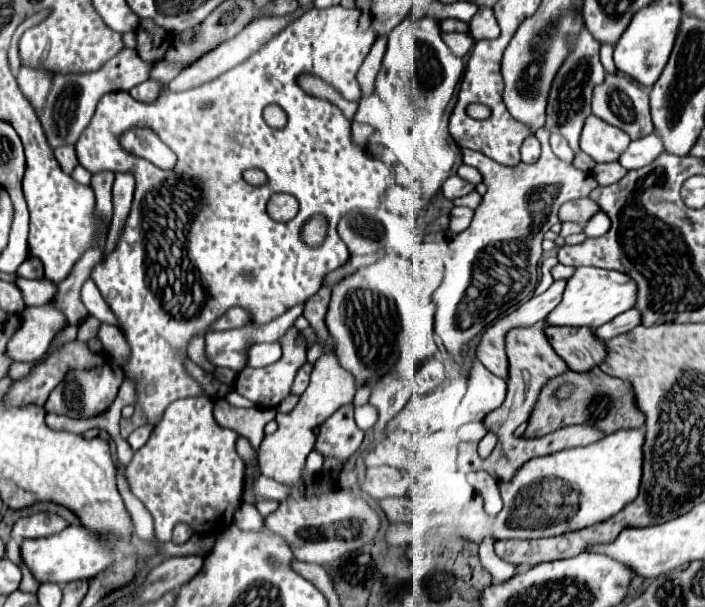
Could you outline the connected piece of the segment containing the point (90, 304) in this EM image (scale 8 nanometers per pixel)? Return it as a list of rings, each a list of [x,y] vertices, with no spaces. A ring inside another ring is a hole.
[[[87,280],[87,282],[83,284],[83,288],[81,288],[81,302],[83,302],[83,306],[87,308],[89,316],[95,316],[95,318],[101,320],[101,322],[111,322],[111,324],[117,326],[117,320],[115,320],[113,312],[111,312],[109,306],[103,302],[103,298],[101,298],[97,286],[93,284],[93,280]]]

